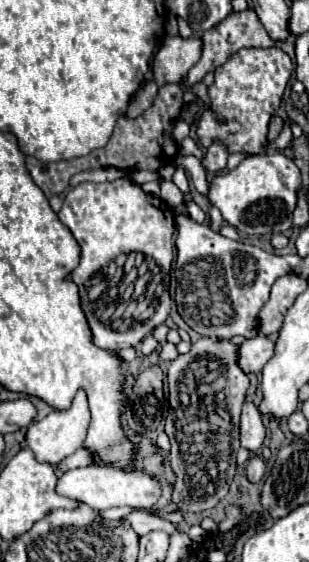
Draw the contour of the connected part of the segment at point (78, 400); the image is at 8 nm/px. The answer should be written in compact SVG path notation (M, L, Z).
M80 389L80 393L76 393L74 403L72 403L68 409L64 409L64 411L52 411L52 413L46 415L42 421L34 421L34 423L28 427L28 431L26 431L26 441L24 441L24 445L34 451L36 459L38 459L40 463L56 465L56 463L60 463L62 459L70 457L76 449L80 449L80 447L84 445L84 437L86 437L88 425L90 425L88 399L86 399L86 393Z

